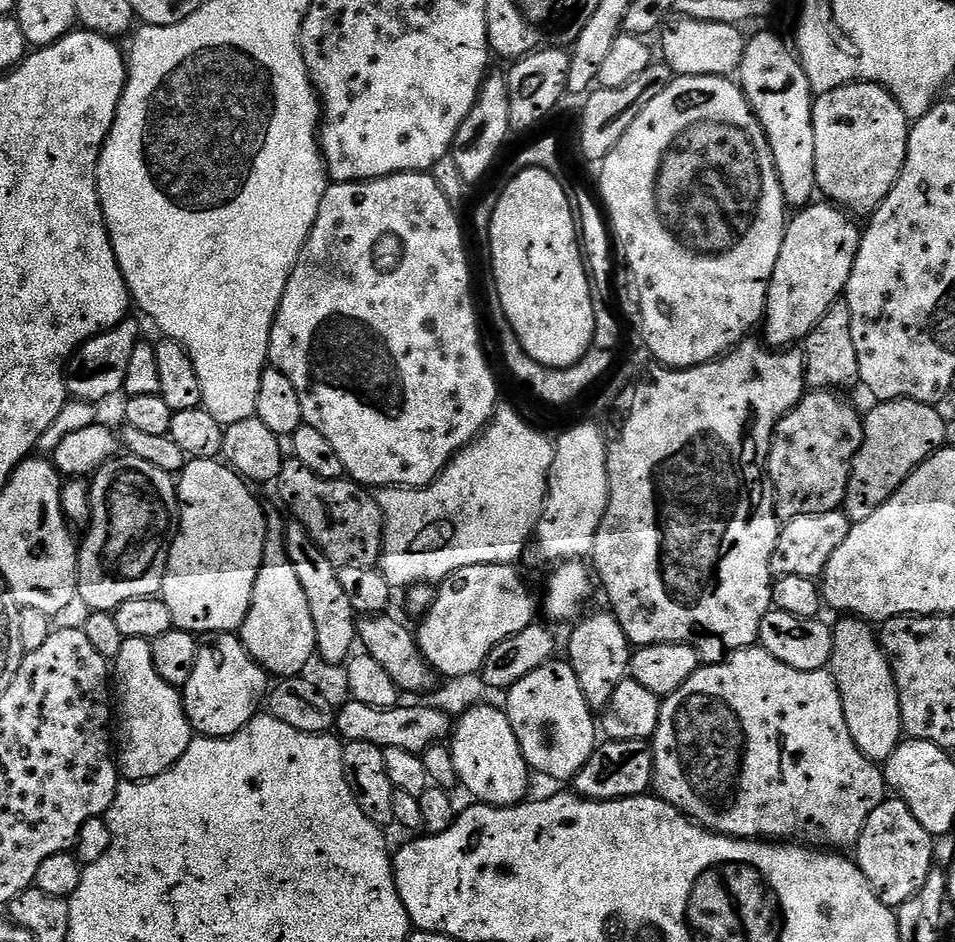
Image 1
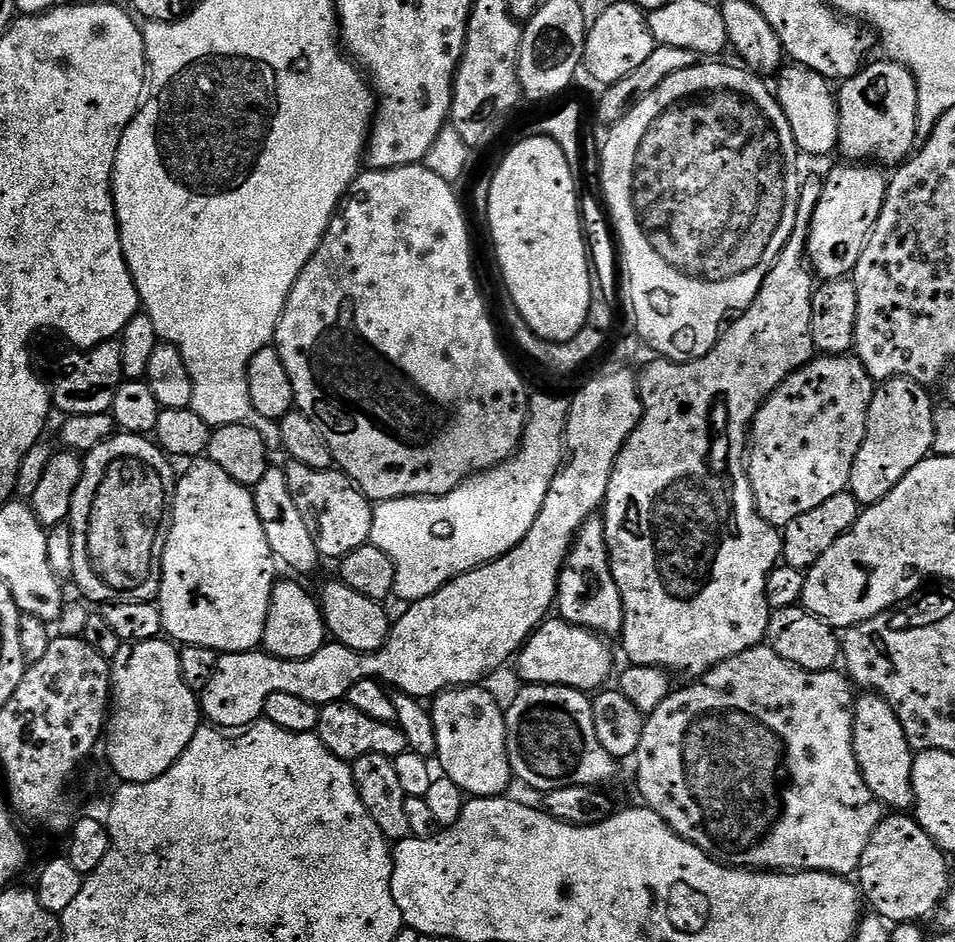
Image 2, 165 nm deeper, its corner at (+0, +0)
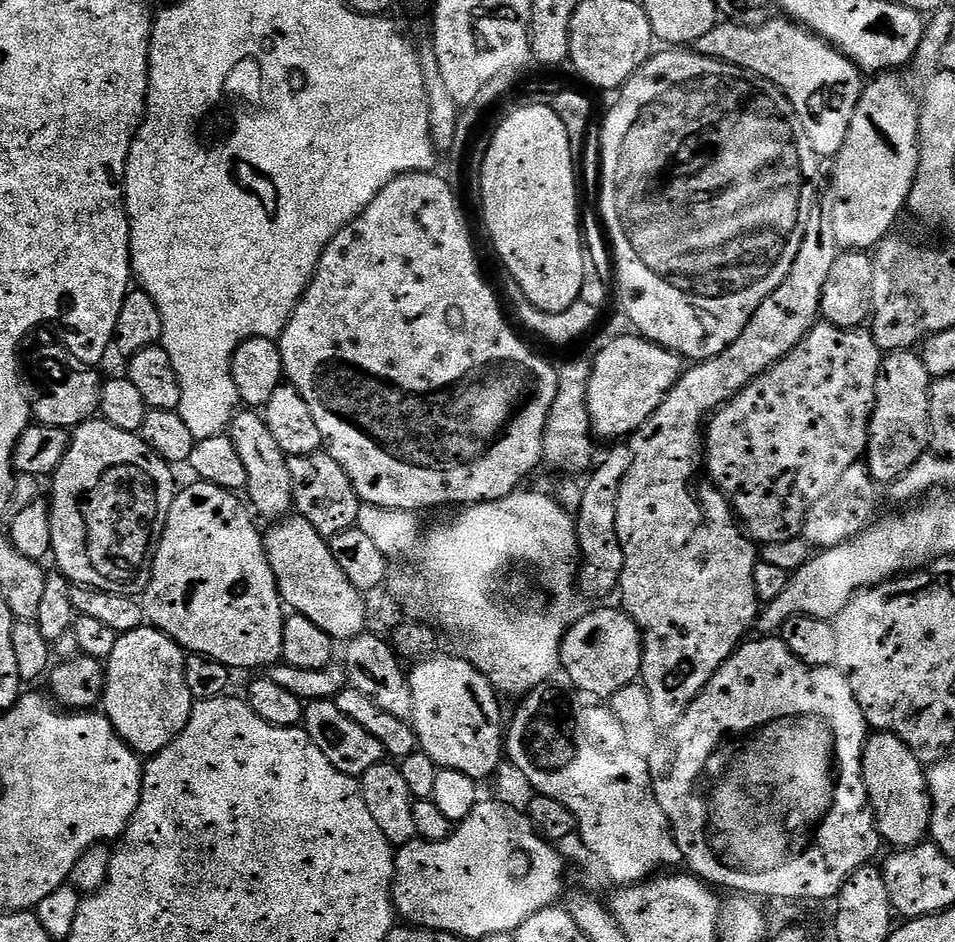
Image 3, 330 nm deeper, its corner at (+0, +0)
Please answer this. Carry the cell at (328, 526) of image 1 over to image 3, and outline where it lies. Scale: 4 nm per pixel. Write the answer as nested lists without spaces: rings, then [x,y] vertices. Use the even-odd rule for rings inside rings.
[[[327,450],[305,456],[290,456],[290,478],[292,479],[292,502],[295,515],[301,516],[318,534],[331,538],[342,534],[348,528],[356,527],[361,499],[354,490],[352,479]]]

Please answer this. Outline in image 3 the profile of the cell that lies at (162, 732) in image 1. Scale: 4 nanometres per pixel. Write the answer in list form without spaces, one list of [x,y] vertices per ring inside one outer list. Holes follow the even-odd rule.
[[[151,626],[125,632],[116,637],[114,654],[110,654],[106,662],[102,712],[108,717],[118,735],[141,757],[157,756],[163,748],[170,746],[170,742],[174,742],[174,738],[178,738],[178,734],[182,734],[182,730],[186,730],[190,722],[194,701],[190,694],[190,686],[186,686],[185,659],[185,649],[166,633]]]

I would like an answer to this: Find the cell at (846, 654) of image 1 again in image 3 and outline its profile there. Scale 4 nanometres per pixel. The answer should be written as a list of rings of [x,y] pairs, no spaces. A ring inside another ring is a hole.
[[[873,731],[864,742],[862,758],[864,781],[868,791],[868,802],[872,815],[876,818],[876,828],[885,845],[893,844],[893,849],[913,848],[929,839],[932,826],[932,795],[928,792],[928,777],[925,765],[892,732]]]

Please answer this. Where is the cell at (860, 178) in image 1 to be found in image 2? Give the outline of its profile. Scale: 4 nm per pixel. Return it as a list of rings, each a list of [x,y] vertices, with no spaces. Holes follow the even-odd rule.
[[[880,58],[877,64],[872,63],[873,62],[865,63],[864,67],[860,69],[859,74],[851,76],[849,80],[845,80],[839,85],[838,91],[836,92],[836,105],[838,106],[838,140],[836,146],[839,155],[844,155],[843,159],[848,162],[875,162],[880,166],[885,166],[884,164],[899,166],[912,155],[918,144],[918,133],[916,131],[916,124],[920,120],[918,118],[918,86],[916,85],[916,79],[912,71],[906,66],[895,64],[893,60],[887,58]]]

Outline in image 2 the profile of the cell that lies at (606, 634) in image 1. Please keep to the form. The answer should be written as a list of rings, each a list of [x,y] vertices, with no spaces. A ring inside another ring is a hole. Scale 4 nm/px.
[[[595,514],[576,532],[572,541],[572,548],[568,551],[568,557],[564,559],[564,569],[560,571],[560,581],[556,587],[556,603],[559,619],[573,624],[579,628],[589,628],[592,632],[601,637],[619,637],[624,631],[624,607],[622,606],[622,594],[618,590],[618,582],[614,582],[614,574],[610,570],[608,561],[608,547],[606,546],[606,526],[604,517]]]

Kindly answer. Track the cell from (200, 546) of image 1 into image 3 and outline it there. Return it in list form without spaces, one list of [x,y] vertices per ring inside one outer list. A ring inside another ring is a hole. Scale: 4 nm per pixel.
[[[192,482],[189,488],[181,487],[170,506],[168,521],[164,527],[164,533],[152,563],[152,577],[148,583],[148,589],[144,591],[142,597],[144,618],[151,627],[166,633],[167,636],[189,653],[214,658],[218,662],[225,664],[230,670],[236,670],[236,668],[265,668],[265,670],[268,670],[279,665],[282,660],[282,630],[286,619],[286,608],[280,599],[280,591],[276,585],[274,570],[270,570],[270,562],[264,549],[264,538],[261,529],[256,529],[255,522],[257,523],[253,513],[249,511],[245,501],[235,492],[227,492],[225,488],[203,482]]]

